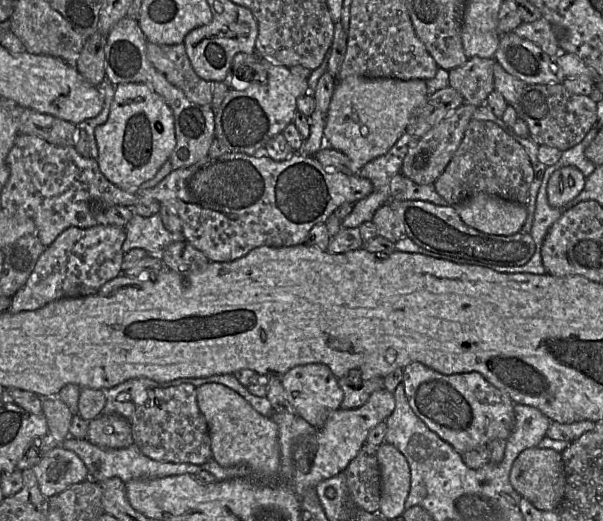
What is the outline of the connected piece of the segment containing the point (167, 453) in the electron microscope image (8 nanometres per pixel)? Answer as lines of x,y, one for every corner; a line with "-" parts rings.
192,384
154,387
139,393
135,398
131,427
134,444
153,460
202,465
212,459
208,425
198,408
196,387

